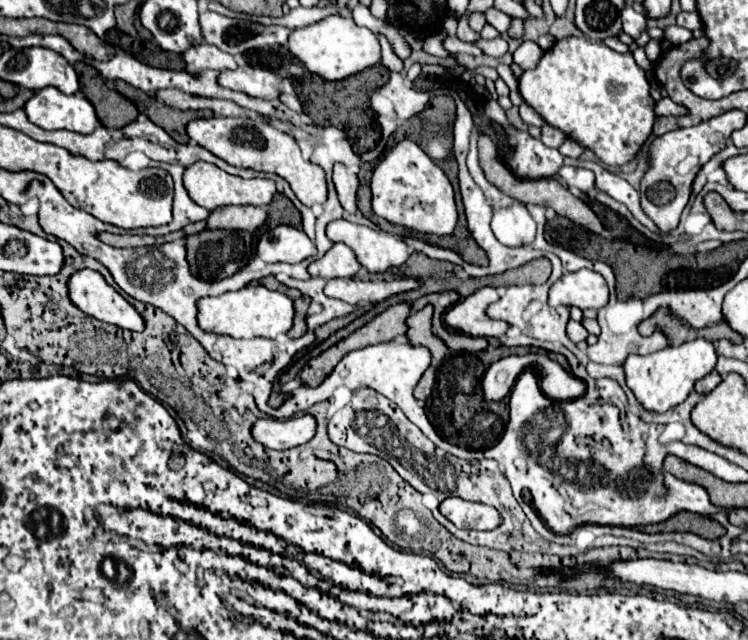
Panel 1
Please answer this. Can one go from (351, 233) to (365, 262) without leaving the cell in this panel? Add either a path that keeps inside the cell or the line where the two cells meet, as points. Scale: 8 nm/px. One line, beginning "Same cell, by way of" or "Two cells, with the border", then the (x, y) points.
Same cell, by way of (360, 248)

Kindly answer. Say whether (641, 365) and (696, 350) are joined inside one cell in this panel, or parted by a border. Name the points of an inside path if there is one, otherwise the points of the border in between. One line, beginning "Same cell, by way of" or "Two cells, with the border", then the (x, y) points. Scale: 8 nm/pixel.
Same cell, by way of (648, 362)

